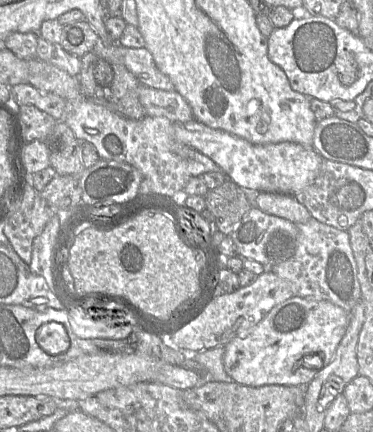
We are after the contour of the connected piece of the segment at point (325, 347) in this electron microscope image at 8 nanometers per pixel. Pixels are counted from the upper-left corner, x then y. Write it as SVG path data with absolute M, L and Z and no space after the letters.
M295 295L274 306L257 325L224 346L224 370L232 381L251 387L307 385L333 359L349 320L349 312L330 301Z

